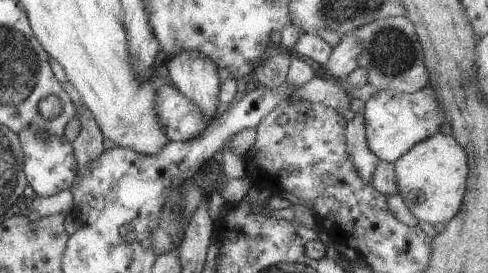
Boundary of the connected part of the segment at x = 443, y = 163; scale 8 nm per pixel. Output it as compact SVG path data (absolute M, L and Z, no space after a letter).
M435 132L416 143L394 164L398 193L418 221L444 223L457 215L465 197L468 171L468 155L461 144L450 135Z

